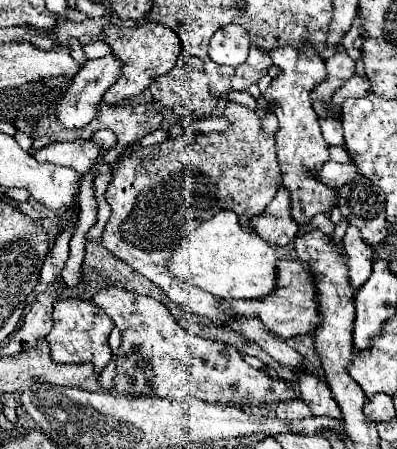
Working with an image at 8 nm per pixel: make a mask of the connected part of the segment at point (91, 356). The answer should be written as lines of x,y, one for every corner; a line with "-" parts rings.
60,299
54,303
54,327
48,333
50,343
50,359
54,363
90,363
94,371
102,373
102,369
110,363
112,351
108,347
108,335
114,327
112,319
94,303
74,299

